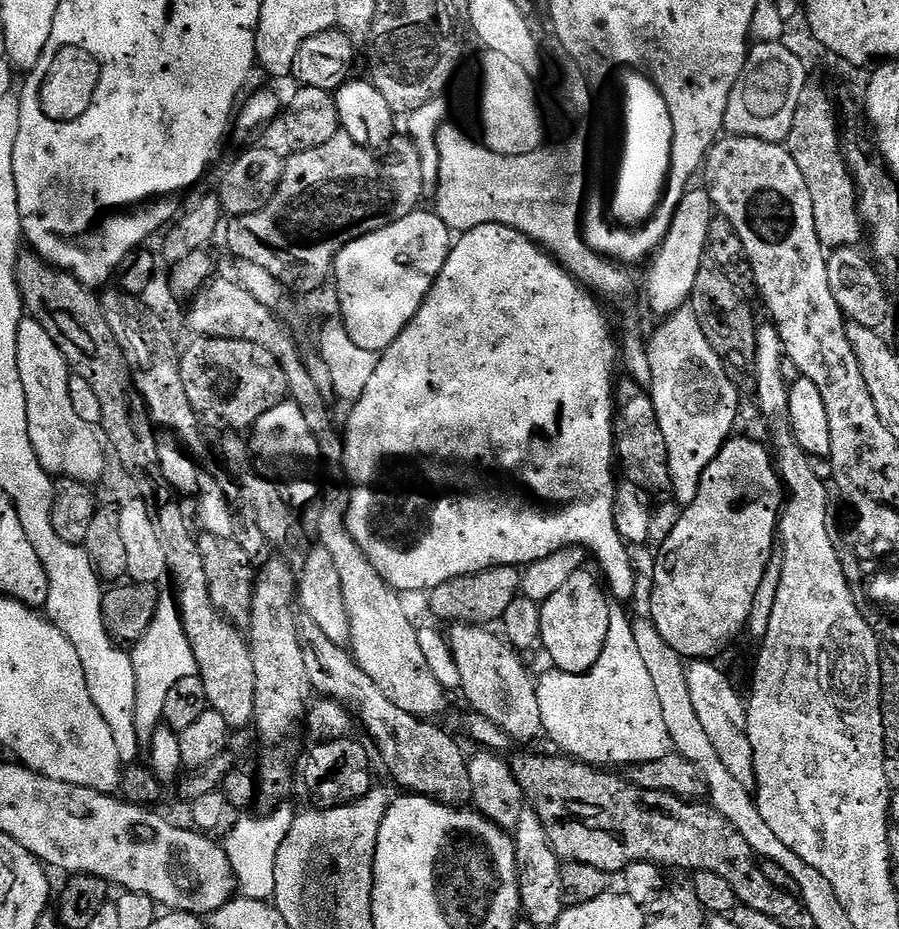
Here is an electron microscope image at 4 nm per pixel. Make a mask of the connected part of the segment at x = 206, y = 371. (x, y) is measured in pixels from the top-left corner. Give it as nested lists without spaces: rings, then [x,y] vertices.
[[[196,338],[180,358],[182,382],[201,417],[217,420],[228,430],[251,429],[274,406],[289,399],[288,379],[274,354],[254,342]]]

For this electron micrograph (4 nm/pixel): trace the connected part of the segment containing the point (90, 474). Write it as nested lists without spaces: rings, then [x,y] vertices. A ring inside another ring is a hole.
[[[31,318],[21,320],[18,326],[18,374],[22,377],[22,390],[26,390],[30,442],[40,465],[53,477],[95,485],[103,472],[105,445],[97,429],[82,422],[74,411],[70,402],[70,369],[62,350],[58,350],[46,329]]]

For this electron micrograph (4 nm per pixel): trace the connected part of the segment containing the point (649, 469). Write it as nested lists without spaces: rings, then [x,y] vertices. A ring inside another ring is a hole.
[[[631,378],[617,383],[614,390],[614,406],[616,417],[613,428],[615,430],[615,453],[618,464],[622,466],[623,476],[627,483],[634,484],[646,494],[652,492],[666,492],[671,487],[669,478],[669,451],[666,450],[666,438],[662,428],[658,426],[657,411],[654,410],[649,391],[638,386]]]

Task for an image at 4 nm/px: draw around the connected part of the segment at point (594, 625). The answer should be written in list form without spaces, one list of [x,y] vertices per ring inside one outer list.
[[[588,570],[570,574],[568,581],[540,604],[542,614],[540,644],[548,651],[553,669],[570,674],[589,672],[598,662],[606,646],[612,604],[605,585],[597,580],[588,573]]]

